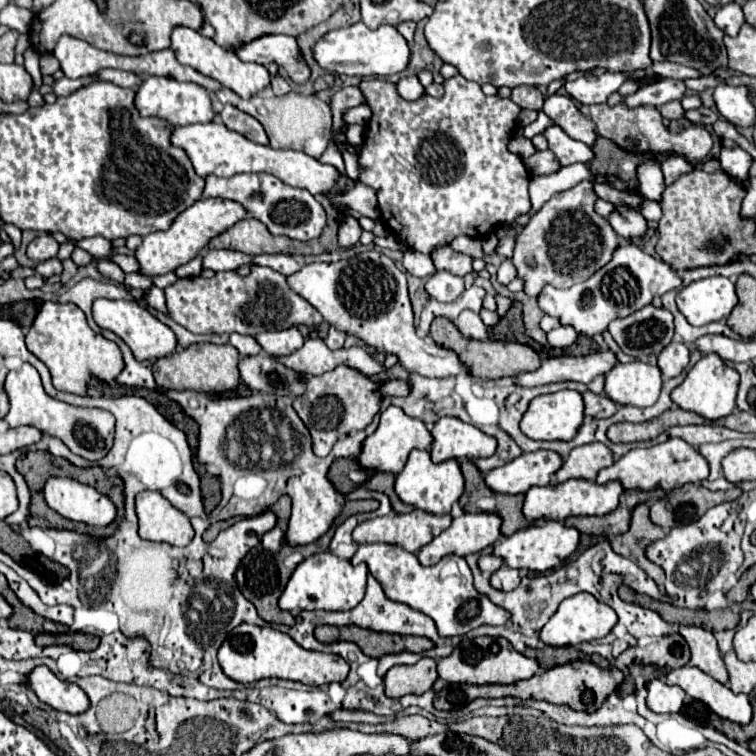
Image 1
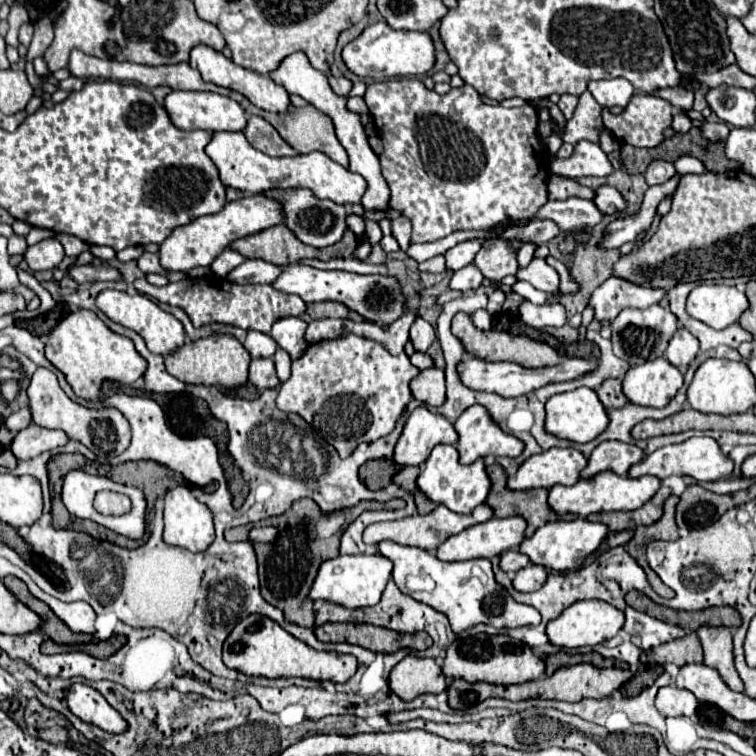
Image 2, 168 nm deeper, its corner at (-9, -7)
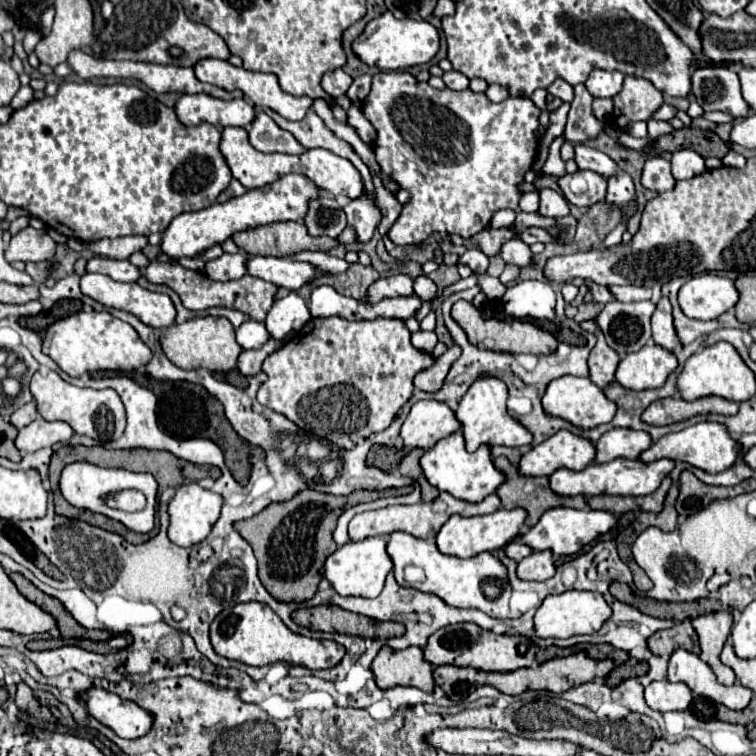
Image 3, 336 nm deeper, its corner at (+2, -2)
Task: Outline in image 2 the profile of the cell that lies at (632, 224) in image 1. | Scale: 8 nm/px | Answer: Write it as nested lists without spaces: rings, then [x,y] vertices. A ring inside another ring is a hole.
[[[601,185],[595,189],[595,197],[593,203],[597,205],[597,209],[601,213],[615,213],[615,211],[623,211],[625,209],[625,199],[621,197],[621,193],[609,185]]]

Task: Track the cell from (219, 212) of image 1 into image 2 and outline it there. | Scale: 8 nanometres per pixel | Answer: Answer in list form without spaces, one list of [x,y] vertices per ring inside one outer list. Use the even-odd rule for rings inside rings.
[[[249,195],[249,197],[243,197],[243,199],[231,201],[219,213],[215,213],[215,215],[205,215],[205,217],[193,219],[187,225],[177,227],[161,243],[161,249],[159,249],[161,265],[163,265],[165,271],[185,271],[185,273],[189,269],[193,269],[193,267],[207,267],[235,239],[259,233],[259,231],[275,227],[275,225],[279,225],[283,221],[285,221],[283,205],[281,205],[281,201],[277,201],[273,197]]]

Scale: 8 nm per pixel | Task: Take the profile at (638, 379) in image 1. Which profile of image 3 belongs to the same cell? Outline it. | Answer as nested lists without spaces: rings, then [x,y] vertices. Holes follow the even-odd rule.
[[[646,344],[642,350],[628,354],[616,370],[616,382],[628,390],[652,390],[664,386],[666,378],[676,370],[678,362],[672,352],[658,344]]]

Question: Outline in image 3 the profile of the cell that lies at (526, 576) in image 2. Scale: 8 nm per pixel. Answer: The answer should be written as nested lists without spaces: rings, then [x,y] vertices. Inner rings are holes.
[[[548,550],[544,552],[532,552],[528,558],[518,562],[516,574],[520,580],[548,580],[556,572],[552,554]]]

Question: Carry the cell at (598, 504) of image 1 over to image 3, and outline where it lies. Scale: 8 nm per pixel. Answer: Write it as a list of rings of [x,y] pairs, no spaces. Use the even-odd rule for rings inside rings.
[[[612,460],[606,464],[592,464],[586,466],[580,472],[572,470],[556,470],[550,476],[550,486],[554,494],[560,496],[596,496],[596,494],[616,494],[616,496],[646,496],[652,494],[662,478],[674,468],[672,460],[656,460],[650,464],[644,464],[640,460]]]

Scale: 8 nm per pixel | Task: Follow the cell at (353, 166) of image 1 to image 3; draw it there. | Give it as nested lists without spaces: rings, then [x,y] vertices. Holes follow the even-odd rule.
[[[362,192],[362,196],[350,200],[344,206],[344,212],[348,216],[348,224],[356,228],[356,236],[360,242],[370,240],[382,220],[382,212],[380,212],[374,196],[368,192]]]

